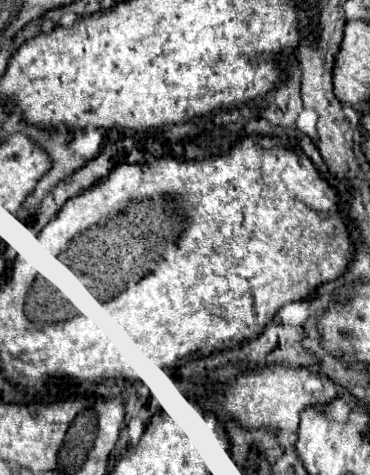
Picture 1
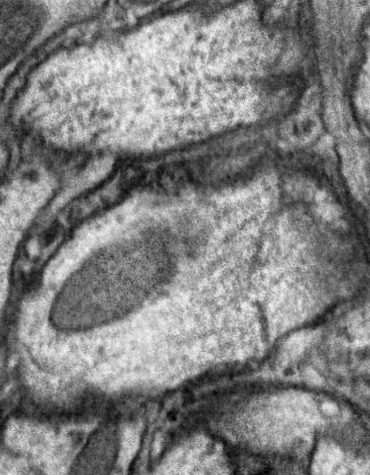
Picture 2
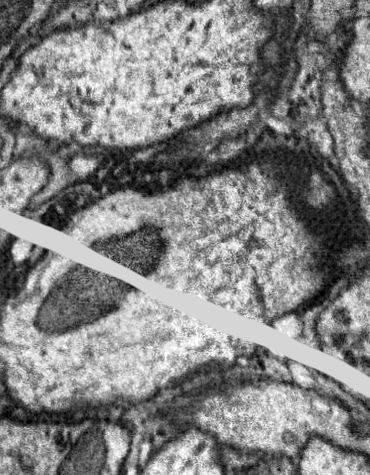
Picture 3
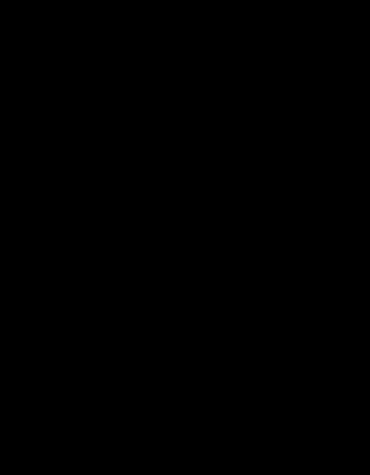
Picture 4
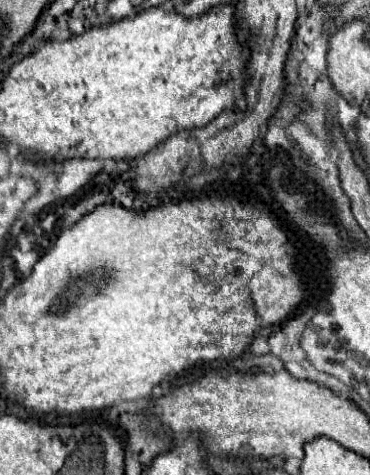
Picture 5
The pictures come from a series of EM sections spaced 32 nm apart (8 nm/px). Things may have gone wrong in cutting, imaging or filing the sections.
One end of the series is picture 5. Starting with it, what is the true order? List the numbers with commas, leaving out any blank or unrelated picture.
5, 3, 2, 1

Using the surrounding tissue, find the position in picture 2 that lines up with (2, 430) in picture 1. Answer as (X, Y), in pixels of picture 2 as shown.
(22, 439)

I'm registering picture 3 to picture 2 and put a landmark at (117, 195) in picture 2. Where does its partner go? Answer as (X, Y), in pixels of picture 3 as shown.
(109, 184)

